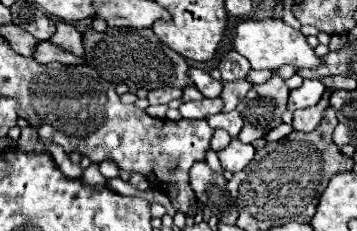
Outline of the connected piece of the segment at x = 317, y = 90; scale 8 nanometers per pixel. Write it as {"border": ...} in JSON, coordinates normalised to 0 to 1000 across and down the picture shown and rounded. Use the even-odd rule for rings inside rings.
{"border":[[[852,346],[852,364],[829,390],[812,390],[807,424],[807,476],[840,476],[840,468],[868,468],[891,450],[896,416],[908,407],[908,364],[896,346]]]}

